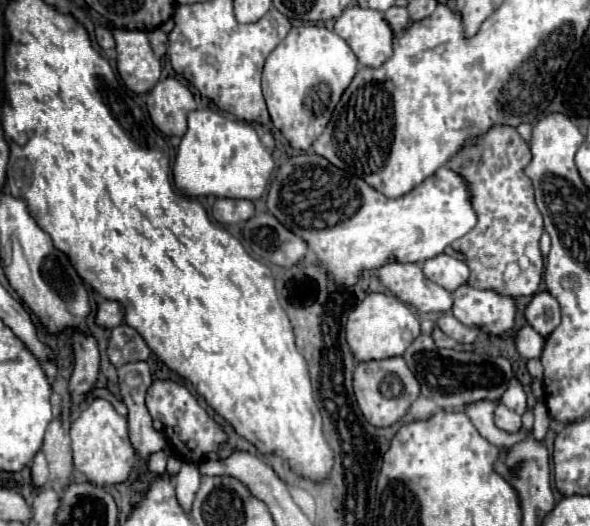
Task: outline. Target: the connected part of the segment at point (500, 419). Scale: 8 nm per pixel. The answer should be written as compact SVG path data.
M503 404L495 406L495 426L499 426L505 432L519 432L521 430L521 416L513 414Z

